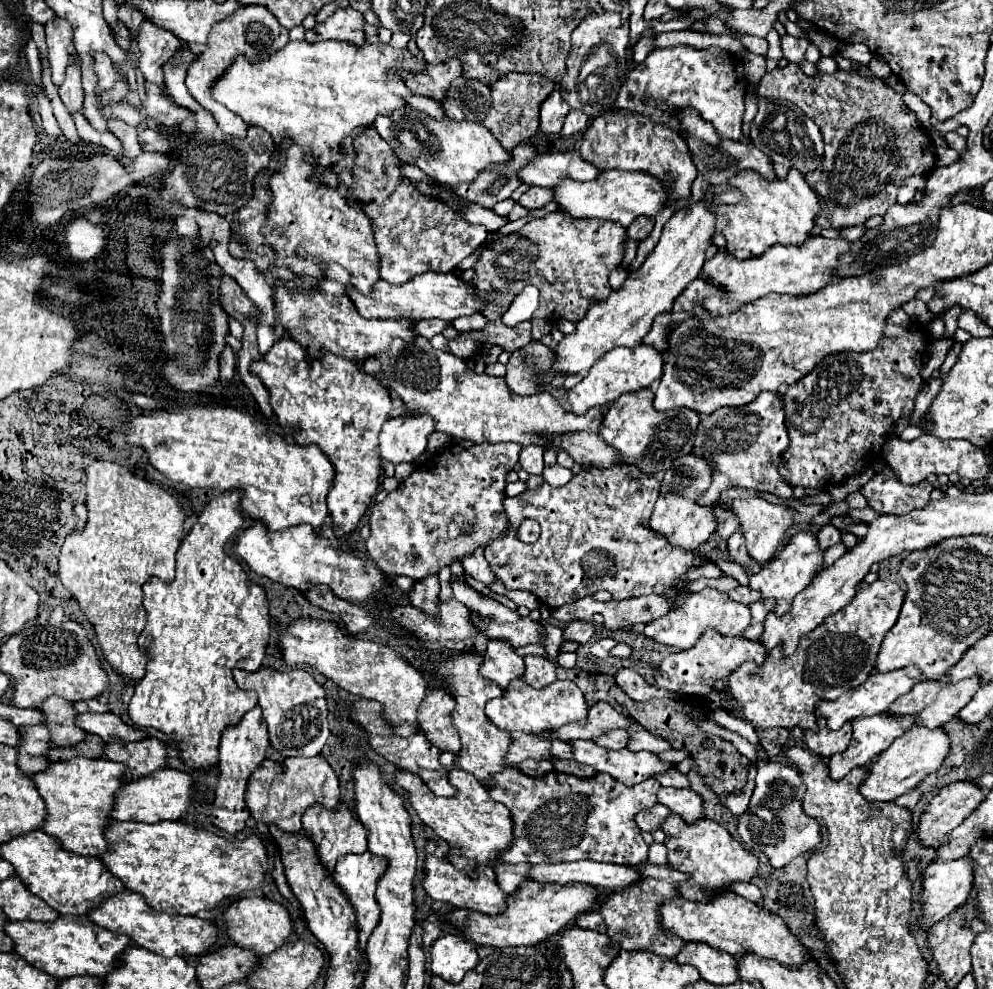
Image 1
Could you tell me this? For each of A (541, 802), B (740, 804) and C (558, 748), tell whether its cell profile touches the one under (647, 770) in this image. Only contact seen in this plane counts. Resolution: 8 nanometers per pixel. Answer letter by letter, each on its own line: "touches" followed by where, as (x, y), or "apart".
A: touches (621, 781)
B: apart
C: touches (571, 750)

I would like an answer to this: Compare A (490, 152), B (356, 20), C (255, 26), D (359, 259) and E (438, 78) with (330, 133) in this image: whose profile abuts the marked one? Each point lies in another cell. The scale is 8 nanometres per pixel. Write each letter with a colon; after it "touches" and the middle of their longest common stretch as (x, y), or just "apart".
A: touches (385, 116)
B: touches (334, 40)
C: touches (225, 71)
D: touches (299, 146)
E: touches (413, 74)

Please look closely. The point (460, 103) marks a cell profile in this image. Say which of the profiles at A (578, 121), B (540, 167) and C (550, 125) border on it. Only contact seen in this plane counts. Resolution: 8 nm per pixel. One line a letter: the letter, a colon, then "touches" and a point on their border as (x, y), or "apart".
A: apart
B: apart
C: apart

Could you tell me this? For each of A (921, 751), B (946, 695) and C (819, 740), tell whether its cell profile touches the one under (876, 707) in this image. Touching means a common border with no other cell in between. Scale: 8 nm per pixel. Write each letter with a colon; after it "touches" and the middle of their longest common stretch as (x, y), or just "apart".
A: apart
B: touches (904, 694)
C: touches (835, 729)

